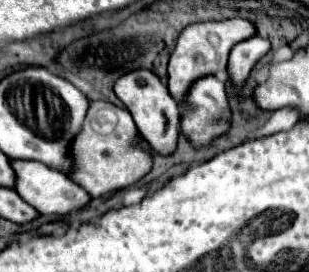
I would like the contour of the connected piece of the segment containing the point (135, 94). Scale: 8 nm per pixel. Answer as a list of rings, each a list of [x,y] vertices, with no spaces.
[[[135,69],[135,71],[125,73],[117,81],[113,91],[125,103],[129,113],[133,115],[133,121],[135,121],[141,137],[145,137],[145,141],[157,153],[161,153],[161,155],[173,153],[173,149],[177,145],[177,137],[179,137],[179,109],[177,109],[179,103],[171,97],[167,85],[161,83],[161,79],[155,73],[149,73],[149,69]]]

